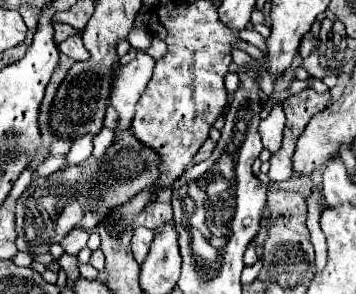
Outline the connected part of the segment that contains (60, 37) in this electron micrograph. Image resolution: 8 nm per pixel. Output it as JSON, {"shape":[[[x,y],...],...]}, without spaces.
{"shape":[[[57,23],[57,27],[55,27],[55,39],[57,39],[57,43],[61,43],[61,41],[65,41],[67,37],[71,37],[71,35],[77,35],[79,31],[75,29],[75,27],[71,27],[69,23]]]}

